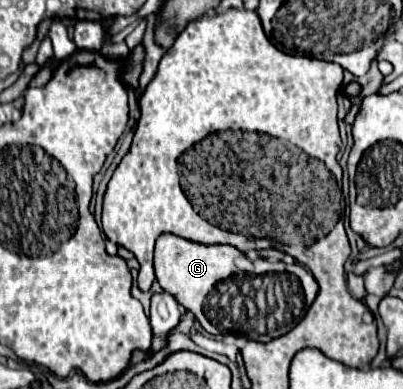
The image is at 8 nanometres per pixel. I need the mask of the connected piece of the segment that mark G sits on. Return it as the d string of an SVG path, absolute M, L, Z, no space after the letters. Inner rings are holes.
M161 234L155 244L155 276L165 292L169 292L181 306L191 310L197 320L203 324L205 330L215 330L215 324L205 316L203 304L209 292L225 278L239 274L239 268L235 264L235 258L241 254L233 246L205 246L197 244L185 238L179 238L175 234Z

